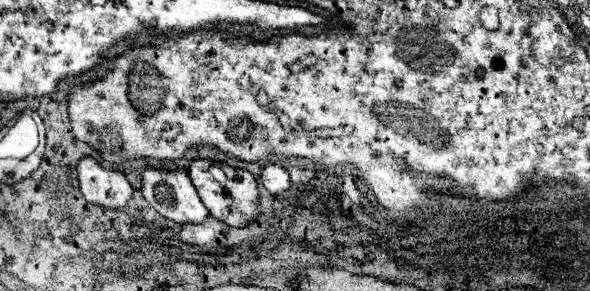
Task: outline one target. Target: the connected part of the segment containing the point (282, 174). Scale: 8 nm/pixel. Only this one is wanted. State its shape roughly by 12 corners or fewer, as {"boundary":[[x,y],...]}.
{"boundary":[[278,163],[262,167],[260,183],[278,195],[290,187],[288,171]]}

